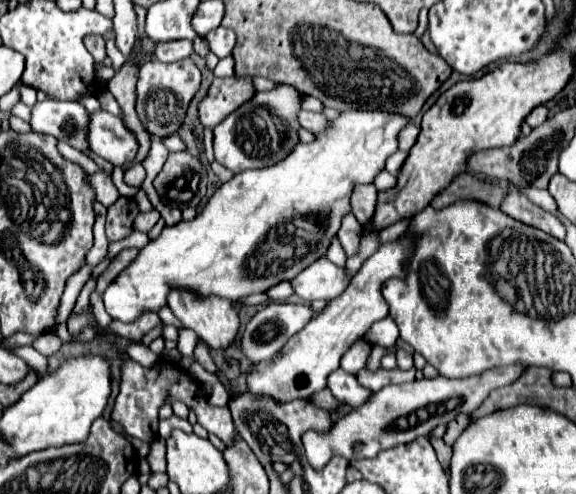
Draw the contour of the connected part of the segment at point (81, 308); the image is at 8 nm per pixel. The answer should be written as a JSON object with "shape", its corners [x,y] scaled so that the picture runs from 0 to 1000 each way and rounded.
{"shape":[[[156,563],[148,579],[142,583],[134,609],[130,613],[130,619],[127,623],[127,634],[128,636],[144,636],[151,634],[151,626],[155,623],[156,609],[155,601],[158,593],[165,587],[167,583],[167,573],[168,573],[170,563]]]}

